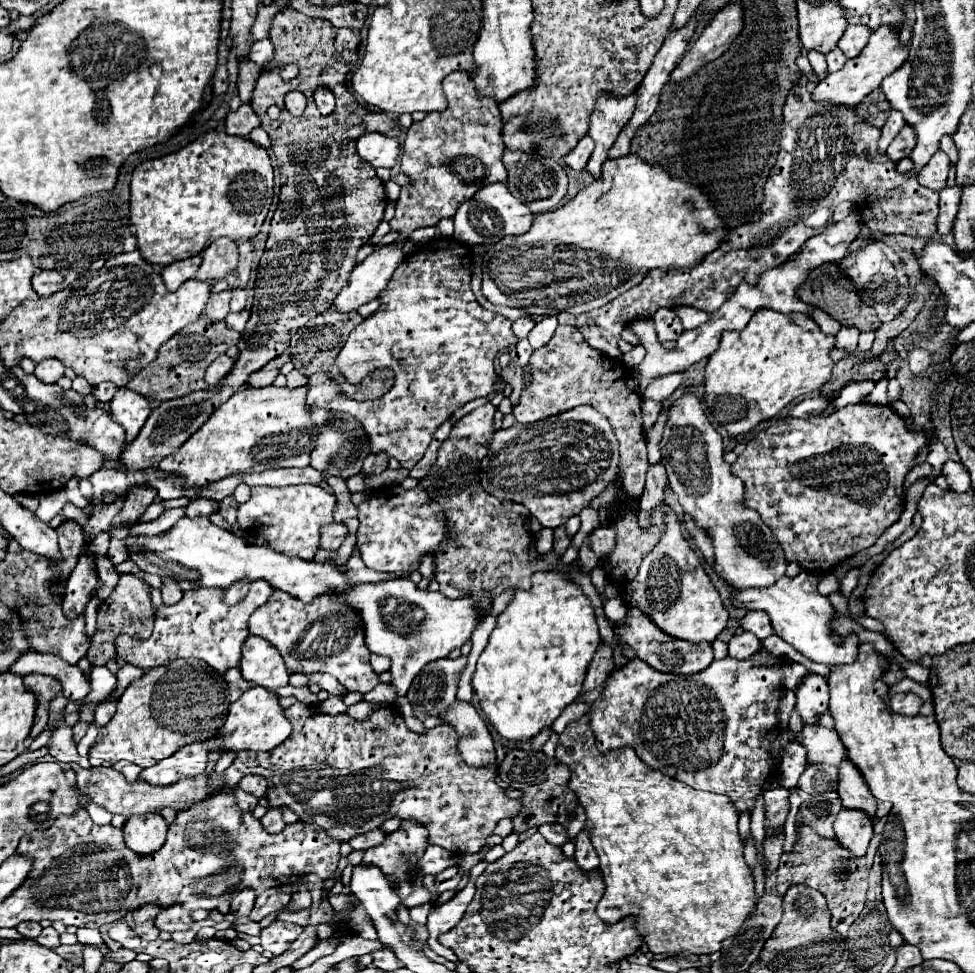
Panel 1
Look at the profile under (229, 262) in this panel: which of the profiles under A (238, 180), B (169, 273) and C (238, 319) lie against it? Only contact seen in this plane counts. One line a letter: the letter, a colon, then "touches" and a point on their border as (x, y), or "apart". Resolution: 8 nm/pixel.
A: touches (218, 238)
B: touches (199, 266)
C: apart

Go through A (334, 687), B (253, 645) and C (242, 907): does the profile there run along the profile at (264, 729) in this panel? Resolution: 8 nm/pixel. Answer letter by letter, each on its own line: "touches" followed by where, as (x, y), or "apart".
A: apart
B: touches (263, 685)
C: apart

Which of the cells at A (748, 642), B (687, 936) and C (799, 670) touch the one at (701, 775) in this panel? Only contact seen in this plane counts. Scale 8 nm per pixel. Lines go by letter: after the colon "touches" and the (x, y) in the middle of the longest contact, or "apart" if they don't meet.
A: touches (744, 658)
B: touches (655, 769)
C: touches (782, 675)

